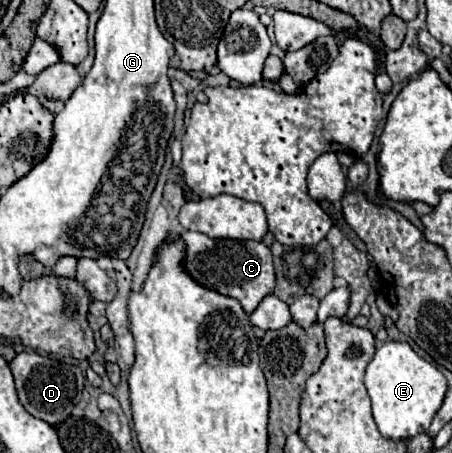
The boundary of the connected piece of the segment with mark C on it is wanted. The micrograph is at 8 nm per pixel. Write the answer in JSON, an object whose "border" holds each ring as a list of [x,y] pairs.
{"border":[[[183,232],[181,238],[187,246],[185,266],[189,268],[191,276],[213,288],[225,296],[237,298],[247,314],[251,314],[259,302],[269,296],[275,288],[275,270],[273,270],[273,254],[263,242],[247,240],[211,240],[201,232]]]}

